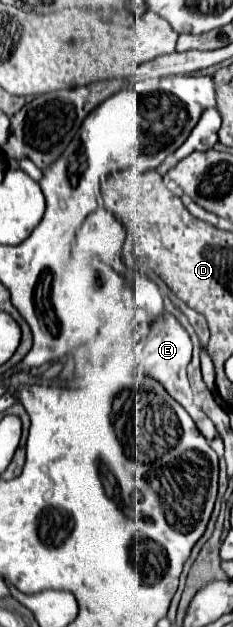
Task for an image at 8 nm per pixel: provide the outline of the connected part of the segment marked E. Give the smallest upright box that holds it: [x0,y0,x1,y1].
[147,314,217,440]

